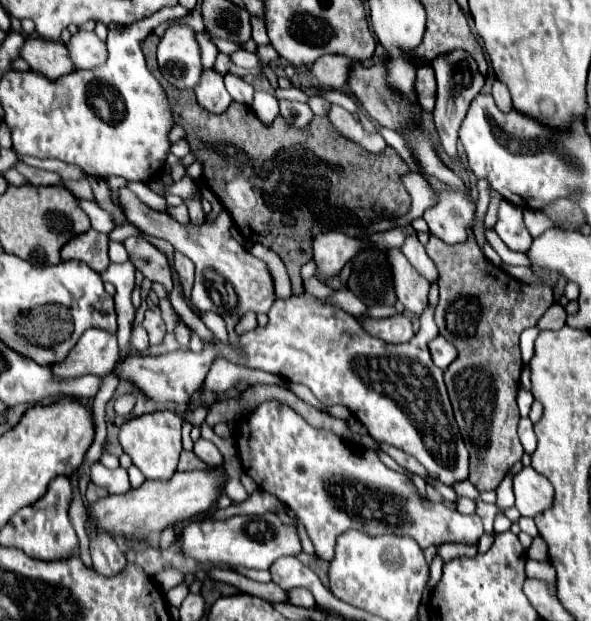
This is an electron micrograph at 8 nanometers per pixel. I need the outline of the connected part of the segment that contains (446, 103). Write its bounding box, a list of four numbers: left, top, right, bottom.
[432,51,484,161]

